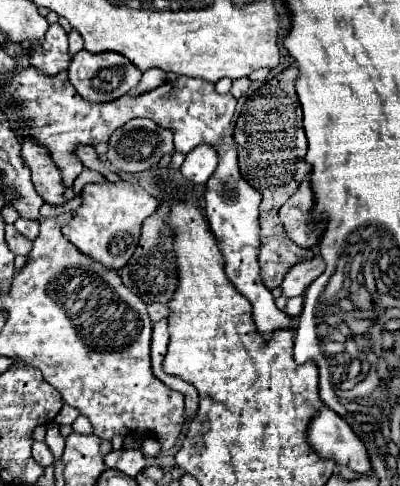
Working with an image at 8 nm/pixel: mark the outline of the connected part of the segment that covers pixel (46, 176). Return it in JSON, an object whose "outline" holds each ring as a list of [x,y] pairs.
{"outline":[[[24,141],[22,145],[22,161],[32,171],[32,183],[38,191],[38,195],[52,205],[64,205],[64,181],[60,175],[60,169],[56,169],[56,163],[52,163],[52,157],[48,155],[46,147]]]}

